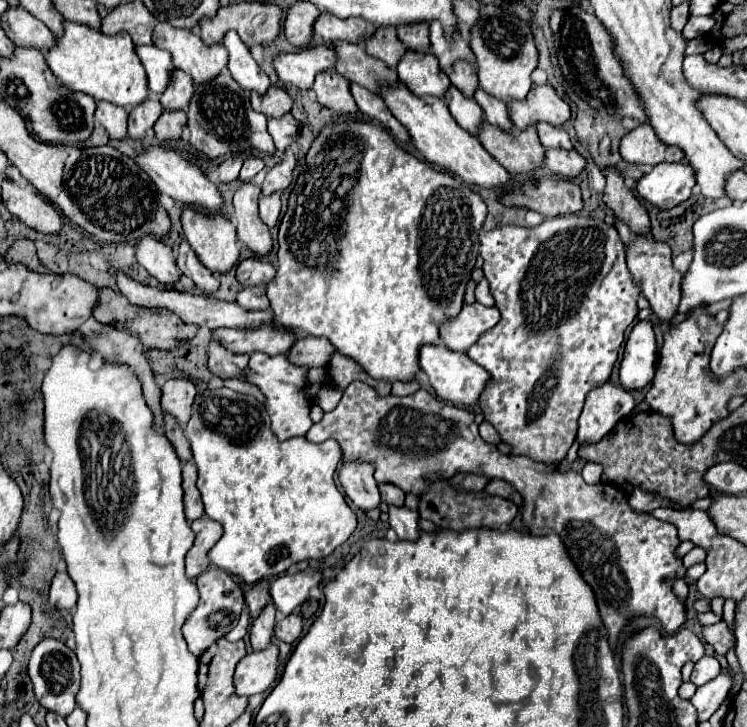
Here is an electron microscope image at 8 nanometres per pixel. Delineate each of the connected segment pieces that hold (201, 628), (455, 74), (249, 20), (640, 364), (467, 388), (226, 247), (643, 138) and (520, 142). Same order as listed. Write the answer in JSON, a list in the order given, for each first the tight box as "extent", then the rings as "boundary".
[{"extent":[183,569,245,657],"boundary":[[[207,569],[205,573],[201,573],[197,577],[197,587],[199,587],[201,597],[199,597],[197,607],[193,609],[193,613],[187,617],[183,625],[183,635],[189,645],[189,651],[199,657],[203,649],[207,649],[215,639],[223,637],[237,625],[239,615],[245,607],[245,599],[243,599],[243,591],[239,589],[239,585],[223,569]]]},{"extent":[431,23,479,99],"boundary":[[[431,23],[431,53],[439,59],[443,73],[451,79],[451,83],[469,99],[473,99],[479,81],[477,81],[477,65],[471,47],[455,37],[455,45],[447,45],[443,37],[443,29],[439,23]]]},{"extent":[199,1,283,47],"boundary":[[[253,1],[253,3],[239,3],[239,5],[227,5],[227,7],[221,7],[217,11],[217,17],[215,19],[203,19],[199,23],[199,35],[201,35],[201,41],[205,45],[213,45],[213,43],[221,43],[225,33],[227,31],[237,31],[241,41],[251,47],[255,43],[259,45],[269,45],[273,41],[277,41],[279,37],[279,31],[281,31],[281,19],[283,19],[283,9],[275,3],[271,5],[263,5],[259,1]]]},{"extent":[619,319,657,391],"boundary":[[[649,319],[637,321],[625,343],[623,361],[619,369],[621,385],[629,391],[645,387],[653,379],[655,365],[657,365],[657,345],[653,323]]]},{"extent":[419,343,491,407],"boundary":[[[441,343],[439,345],[425,345],[419,351],[419,365],[427,373],[427,377],[431,381],[431,387],[435,389],[435,393],[443,401],[449,401],[453,405],[463,405],[463,407],[477,405],[481,393],[485,391],[485,387],[491,381],[491,375],[489,375],[487,369],[483,369],[475,361],[471,361],[467,355],[449,353],[449,349],[445,345],[441,345]]]},{"extent":[181,209,239,275],"boundary":[[[185,209],[181,215],[183,233],[199,261],[215,275],[229,273],[239,261],[235,227],[223,215],[203,215]]]},{"extent":[621,123,683,165],"boundary":[[[641,123],[633,131],[629,131],[621,139],[621,157],[627,163],[643,163],[643,165],[657,165],[657,163],[679,163],[683,161],[683,151],[675,147],[663,145],[649,123]]]},{"extent":[479,123,545,175],"boundary":[[[483,123],[479,141],[487,149],[487,153],[495,161],[499,161],[511,175],[523,175],[543,167],[545,147],[537,137],[535,127],[515,133],[515,137],[509,137],[509,133],[503,133],[493,125]]]}]

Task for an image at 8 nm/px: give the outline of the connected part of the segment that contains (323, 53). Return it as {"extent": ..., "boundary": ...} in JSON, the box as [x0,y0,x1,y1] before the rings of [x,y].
{"extent":[273,47,337,89],"boundary":[[[305,47],[297,53],[279,55],[273,61],[273,67],[279,79],[285,85],[293,85],[297,89],[311,89],[315,77],[323,71],[333,71],[337,61],[337,53],[333,47]]]}

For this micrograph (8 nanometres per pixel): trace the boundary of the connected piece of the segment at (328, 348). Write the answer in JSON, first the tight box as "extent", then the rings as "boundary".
{"extent":[287,335,333,369],"boundary":[[[305,335],[305,337],[299,337],[295,341],[295,345],[289,349],[287,353],[287,359],[293,363],[293,365],[303,365],[307,369],[311,367],[323,367],[327,363],[327,357],[333,353],[333,345],[323,339],[323,337],[311,337],[311,335]]]}

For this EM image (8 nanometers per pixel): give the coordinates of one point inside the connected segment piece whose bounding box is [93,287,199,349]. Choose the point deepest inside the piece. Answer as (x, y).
(160, 328)

